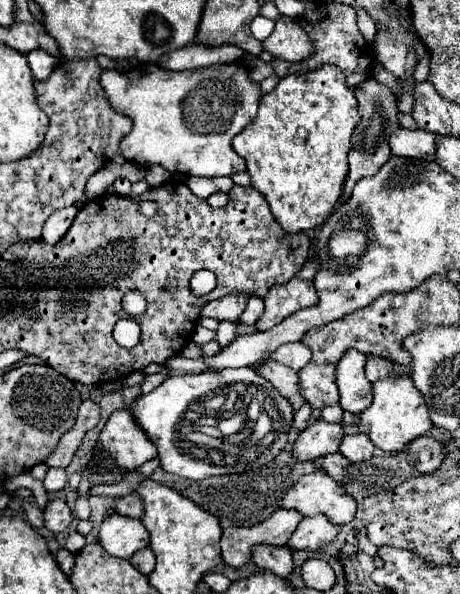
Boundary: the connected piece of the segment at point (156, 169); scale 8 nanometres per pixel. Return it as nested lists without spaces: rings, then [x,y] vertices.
[[[151,165],[147,169],[147,175],[145,175],[149,187],[161,187],[165,181],[171,179],[171,173],[163,167],[163,165]]]

